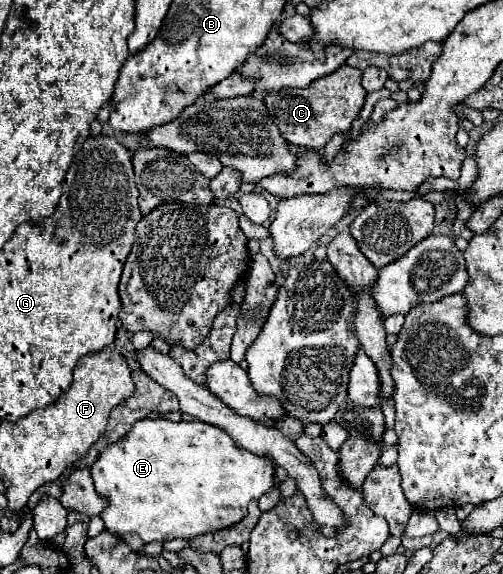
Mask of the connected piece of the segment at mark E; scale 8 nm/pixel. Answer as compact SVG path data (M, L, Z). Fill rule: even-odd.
M165 418L139 420L139 422L135 422L131 432L121 442L117 442L117 444L113 444L107 450L101 452L97 462L91 466L91 476L93 476L93 482L95 482L95 490L99 494L103 494L105 498L109 498L109 506L101 512L105 528L111 534L119 534L119 536L123 536L127 532L135 532L143 538L145 544L147 542L165 542L165 540L175 540L175 538L191 540L199 534L209 534L209 532L215 532L215 530L225 530L227 526L235 526L235 522L241 522L245 518L247 506L249 506L251 500L259 500L263 494L267 494L269 490L275 490L275 486L277 486L275 464L271 462L271 458L257 456L257 454L251 454L249 450L243 450L241 446L237 446L237 442L225 430L221 430L219 426L211 426L203 420L191 420L191 422L185 422L185 420L171 422L171 420L165 420Z

